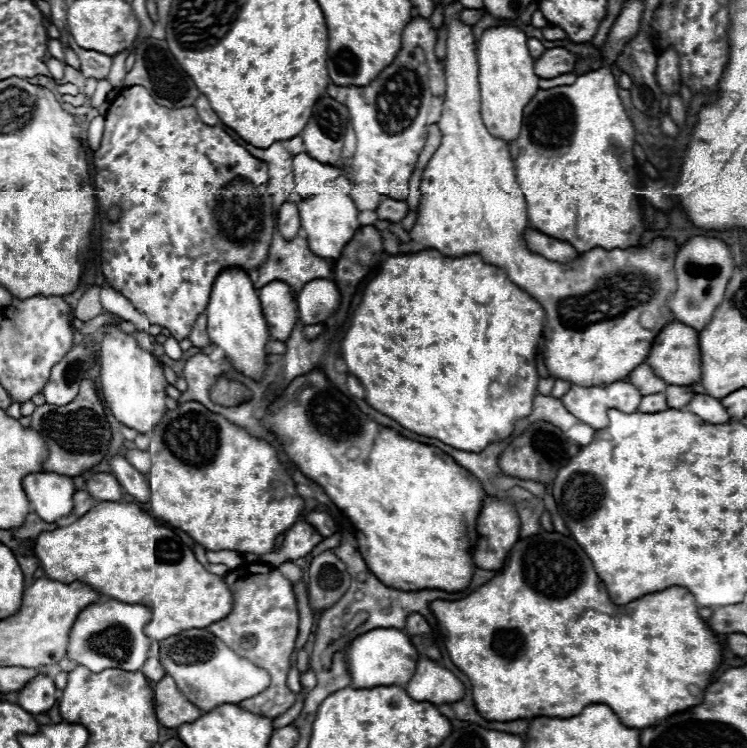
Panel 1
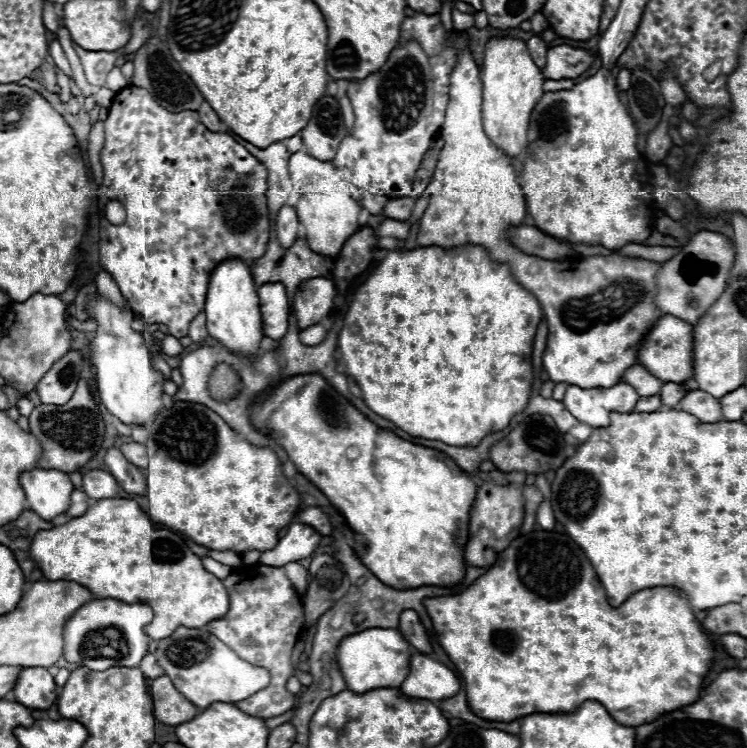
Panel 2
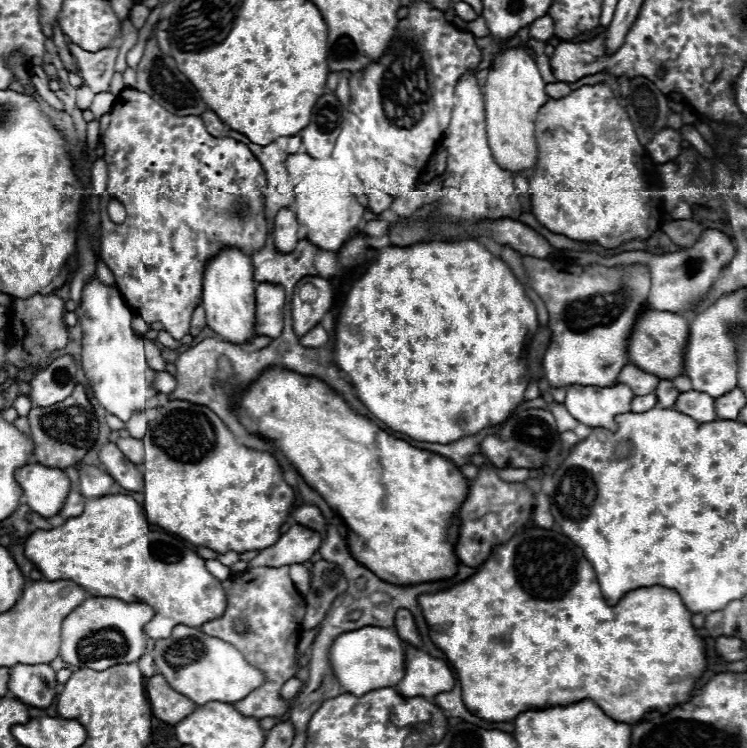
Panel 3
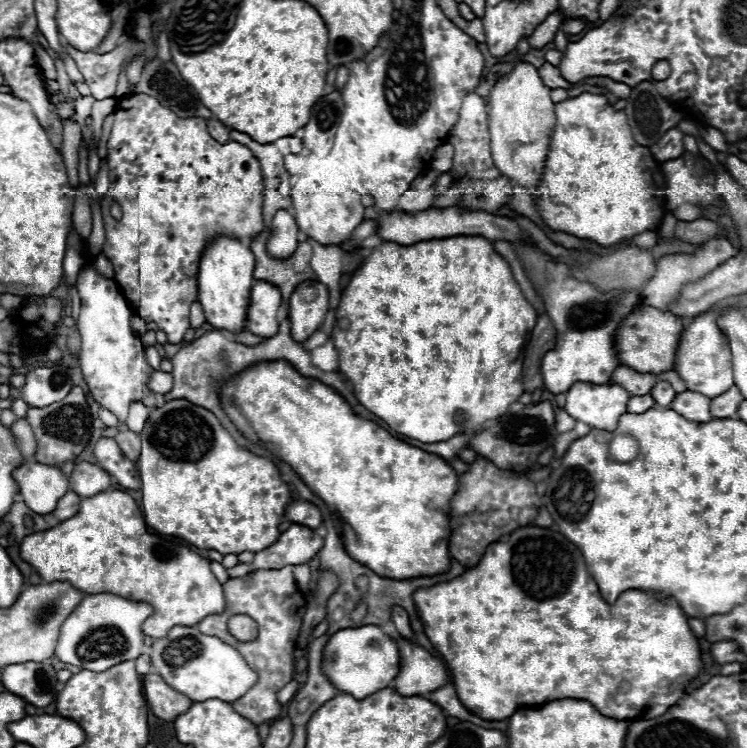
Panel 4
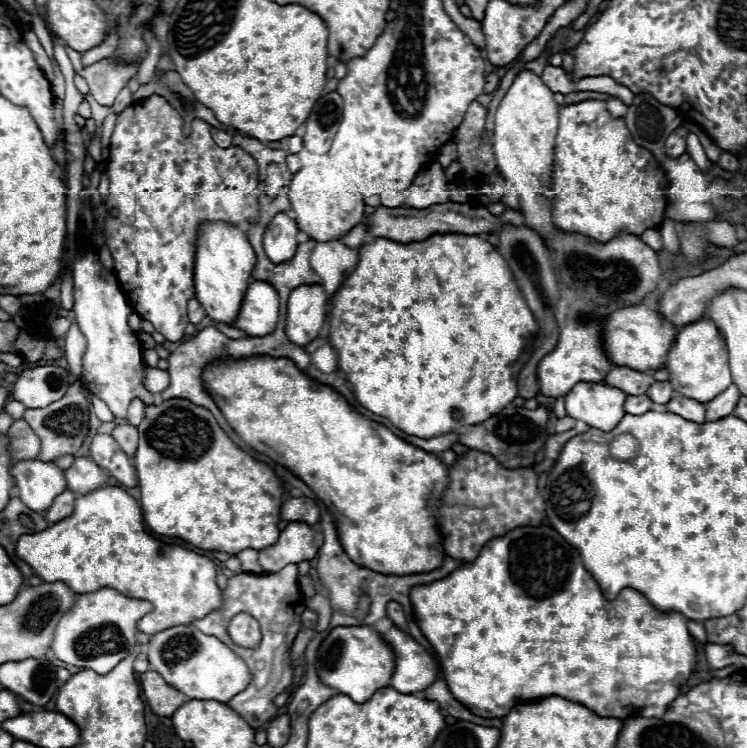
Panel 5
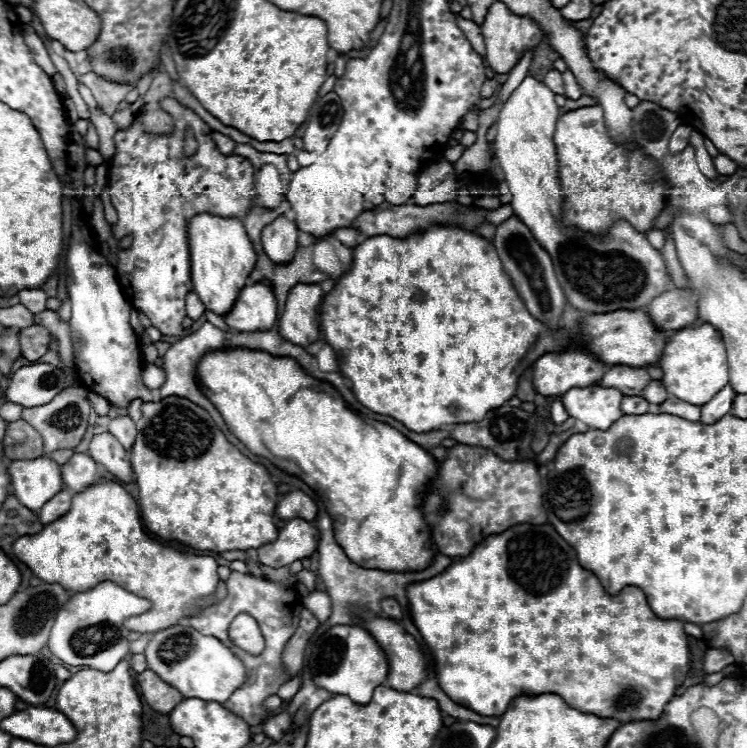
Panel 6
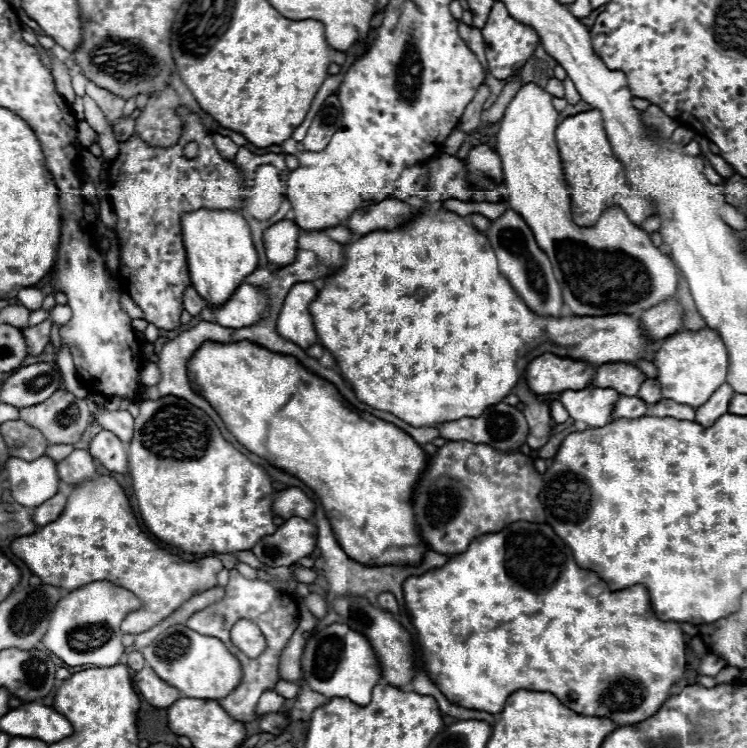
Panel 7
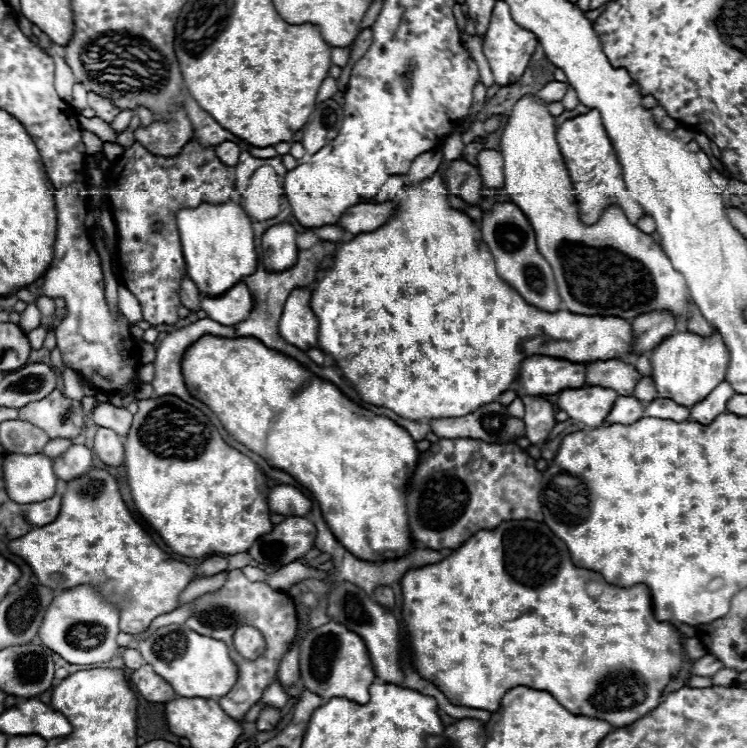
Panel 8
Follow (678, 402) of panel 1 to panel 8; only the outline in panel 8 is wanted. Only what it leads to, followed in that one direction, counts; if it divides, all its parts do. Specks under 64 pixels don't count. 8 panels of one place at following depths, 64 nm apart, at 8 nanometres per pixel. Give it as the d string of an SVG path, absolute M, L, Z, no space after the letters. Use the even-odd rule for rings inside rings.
M642 376L642 380L638 380L638 384L634 388L634 398L638 398L644 404L652 402L654 398L658 398L658 392L656 392L654 382L652 382L650 376Z

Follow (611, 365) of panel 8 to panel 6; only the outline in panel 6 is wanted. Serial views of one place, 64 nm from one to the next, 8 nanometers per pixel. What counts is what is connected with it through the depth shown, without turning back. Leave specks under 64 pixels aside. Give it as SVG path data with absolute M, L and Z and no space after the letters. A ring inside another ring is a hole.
M614 364L604 372L604 376L602 376L602 380L598 380L598 384L604 388L618 388L626 396L638 396L650 380L652 378L648 376L648 372L644 368Z

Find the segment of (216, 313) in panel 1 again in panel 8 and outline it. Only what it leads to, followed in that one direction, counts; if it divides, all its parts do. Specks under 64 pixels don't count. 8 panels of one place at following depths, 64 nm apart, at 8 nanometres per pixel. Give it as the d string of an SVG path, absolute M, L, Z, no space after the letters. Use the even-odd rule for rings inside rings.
M230 200L224 204L202 202L196 208L182 208L176 214L176 224L188 276L202 294L220 296L240 278L250 276L256 270L258 256L254 250L252 224L250 216L240 204Z

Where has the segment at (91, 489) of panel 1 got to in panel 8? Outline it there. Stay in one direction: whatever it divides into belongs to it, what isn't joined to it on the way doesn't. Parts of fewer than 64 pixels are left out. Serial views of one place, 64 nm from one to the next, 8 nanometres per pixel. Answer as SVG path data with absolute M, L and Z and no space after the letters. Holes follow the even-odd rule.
M72 444L62 456L54 458L54 474L60 480L72 480L92 468L92 450L84 444Z

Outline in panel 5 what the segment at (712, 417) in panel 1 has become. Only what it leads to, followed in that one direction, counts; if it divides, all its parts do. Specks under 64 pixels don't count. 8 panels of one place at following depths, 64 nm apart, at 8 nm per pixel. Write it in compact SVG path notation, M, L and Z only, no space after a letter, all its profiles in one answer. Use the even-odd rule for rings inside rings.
M674 396L674 400L670 400L670 404L666 404L666 412L674 412L686 420L702 424L704 414L706 414L706 406L696 400L684 398L684 396Z

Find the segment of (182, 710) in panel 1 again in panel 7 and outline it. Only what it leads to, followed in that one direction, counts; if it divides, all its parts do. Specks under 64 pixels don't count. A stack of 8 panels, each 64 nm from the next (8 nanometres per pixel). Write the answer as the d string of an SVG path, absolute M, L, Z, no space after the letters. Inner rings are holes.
M150 666L138 670L132 676L132 682L136 690L144 696L144 700L156 708L168 708L180 698L180 692L172 686L168 686Z

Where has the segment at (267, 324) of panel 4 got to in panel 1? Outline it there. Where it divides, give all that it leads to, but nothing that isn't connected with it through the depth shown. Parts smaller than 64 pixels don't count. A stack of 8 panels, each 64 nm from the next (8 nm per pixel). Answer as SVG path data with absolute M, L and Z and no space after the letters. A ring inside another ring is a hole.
M286 282L266 284L258 290L262 312L268 324L268 332L274 340L286 340L298 320L296 298L290 294Z

